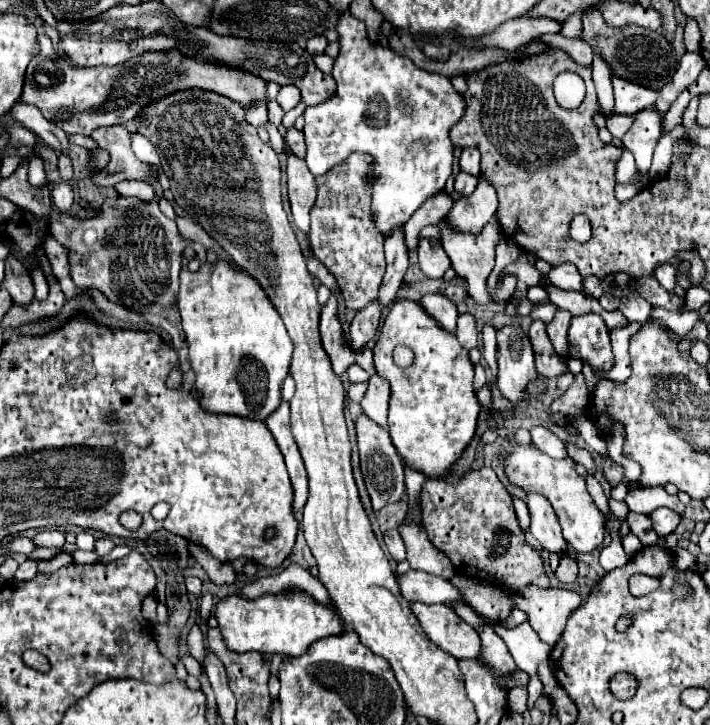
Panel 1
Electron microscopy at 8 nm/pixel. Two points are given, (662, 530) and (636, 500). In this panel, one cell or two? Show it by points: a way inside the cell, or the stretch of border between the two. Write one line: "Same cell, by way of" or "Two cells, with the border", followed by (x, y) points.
Two cells, with the border (648, 514), (654, 512), (657, 508), (670, 508), (670, 510), (674, 510), (674, 512), (677, 512), (678, 514), (680, 514), (680, 516), (682, 516)

